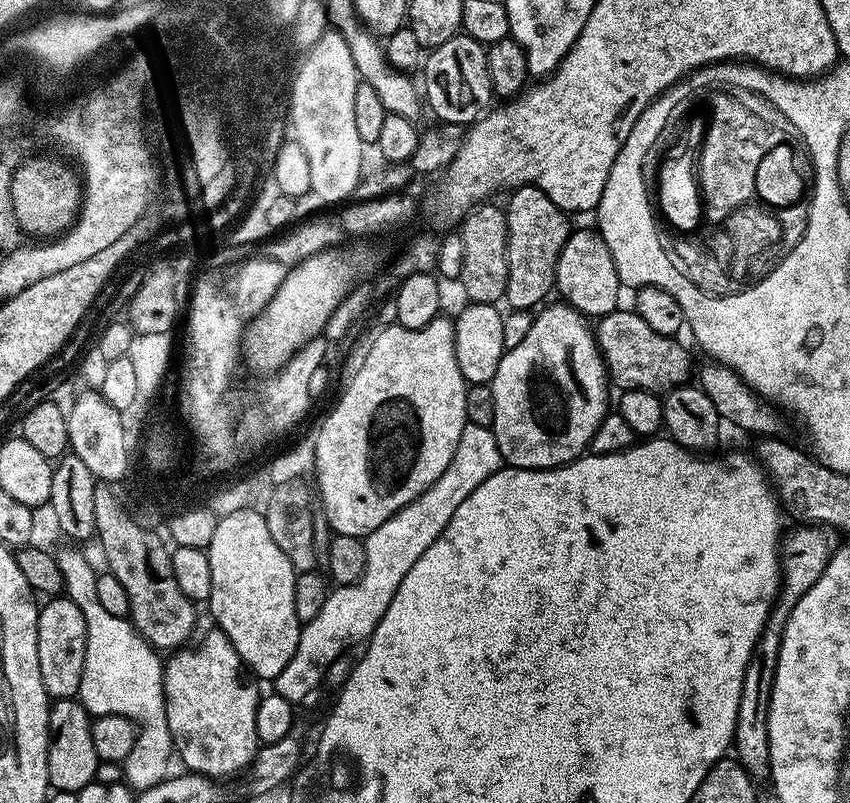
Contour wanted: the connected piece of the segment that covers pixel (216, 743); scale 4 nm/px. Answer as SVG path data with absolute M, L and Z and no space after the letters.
M219 630L211 631L201 638L200 644L193 643L173 651L163 661L165 710L172 747L179 763L181 760L187 771L211 776L220 782L225 779L223 776L239 777L256 757L258 741L254 714L260 704L261 693L256 692L257 681L242 671L241 658L234 650L230 638L226 638L226 634Z

